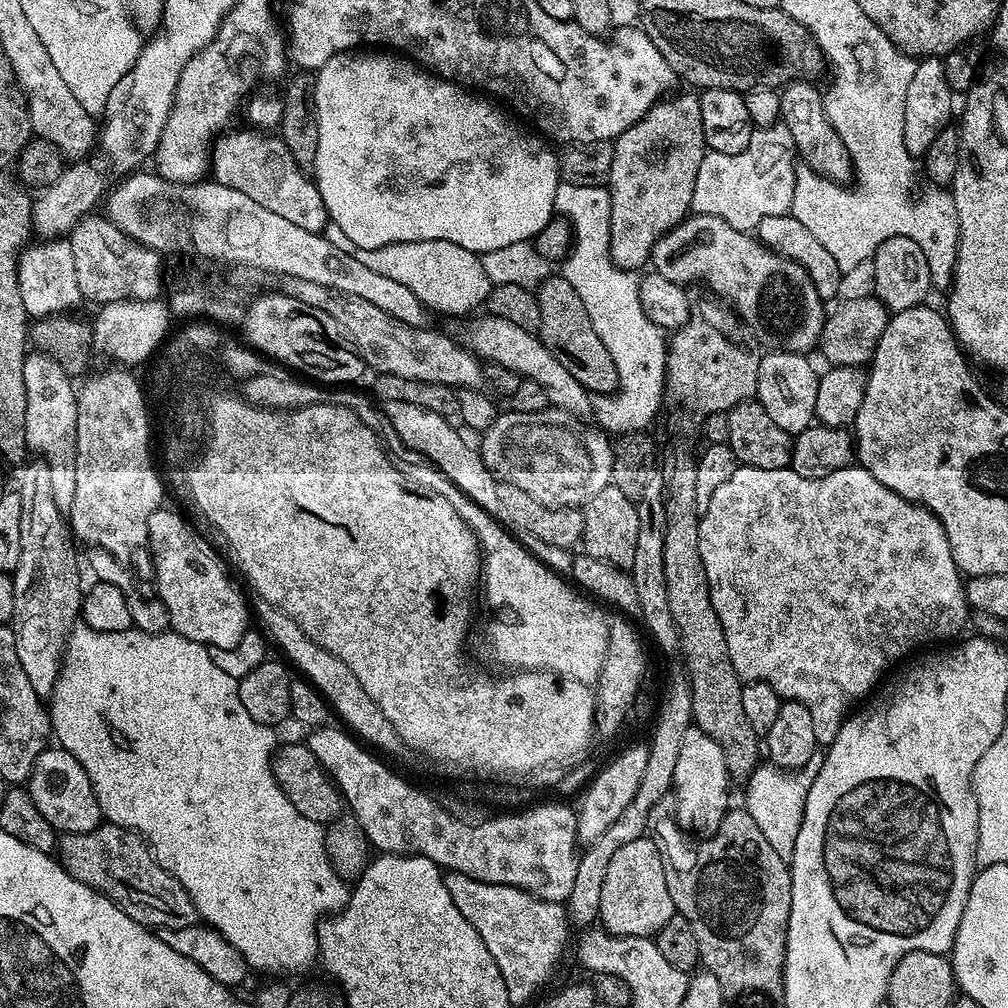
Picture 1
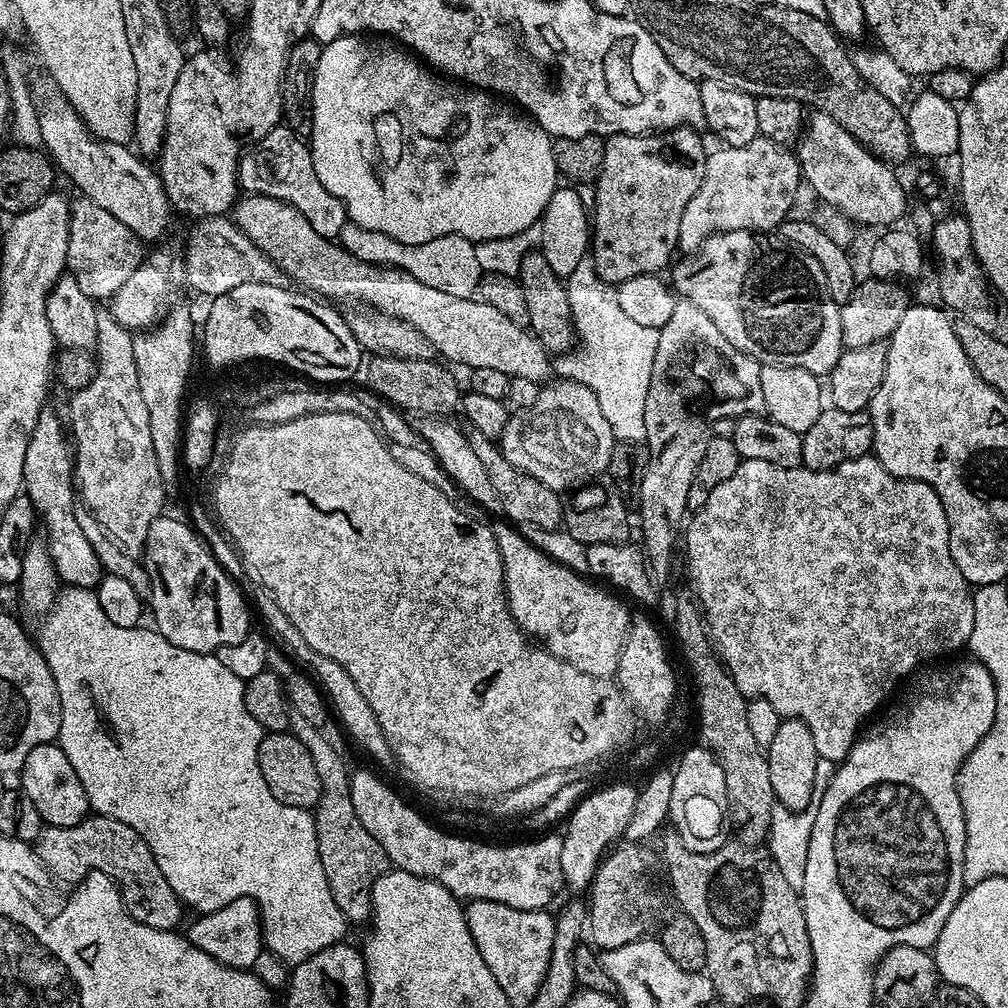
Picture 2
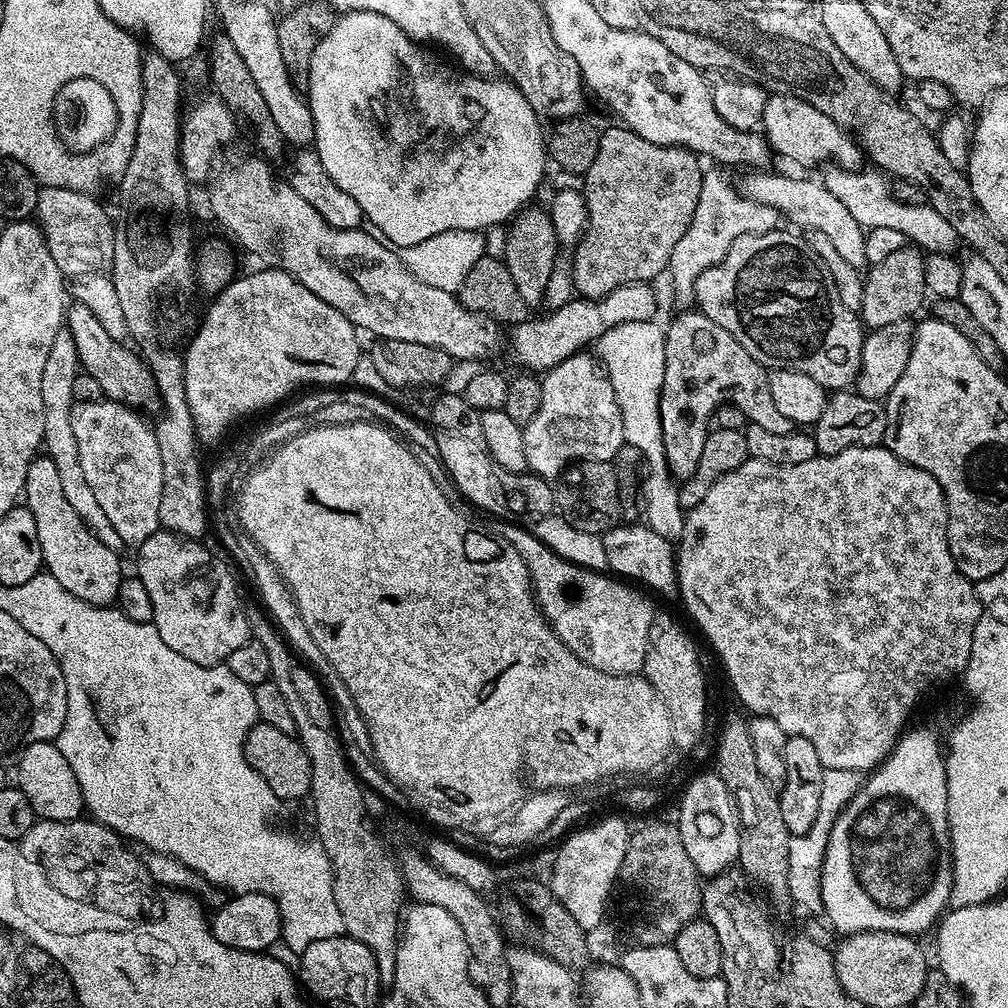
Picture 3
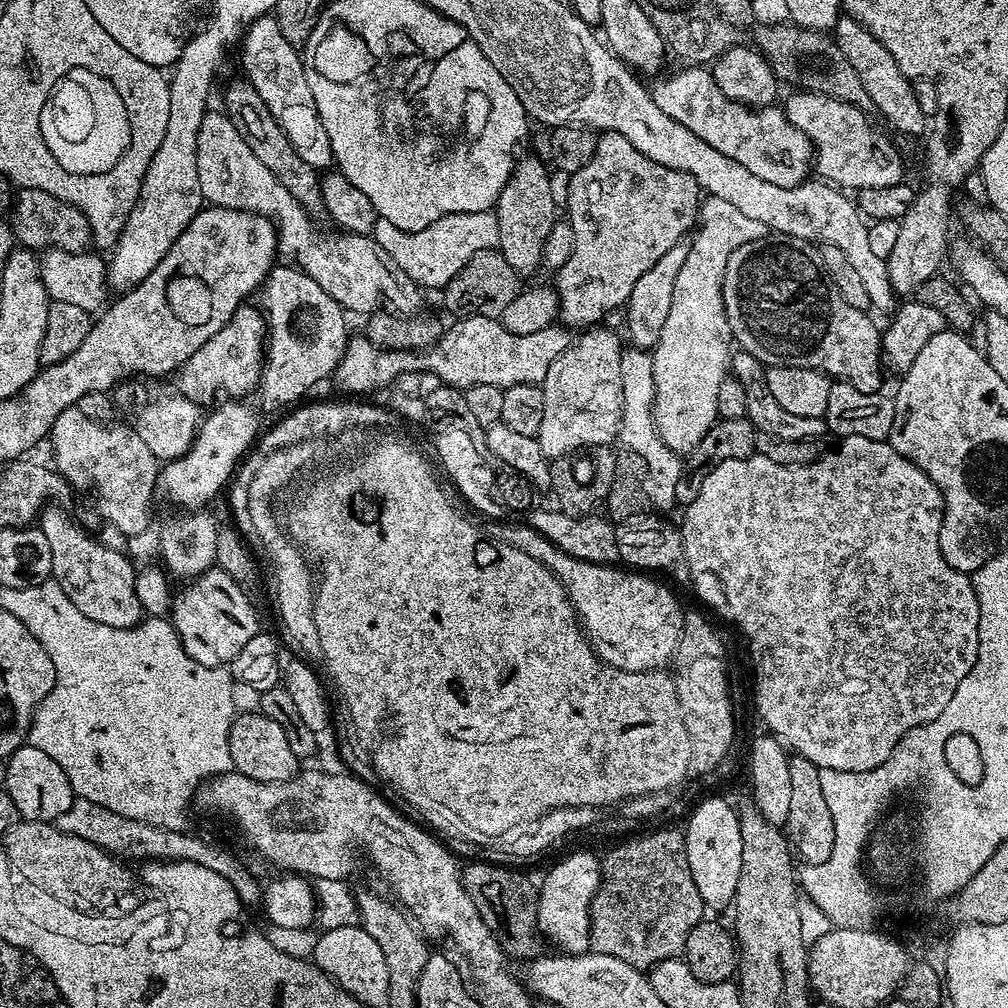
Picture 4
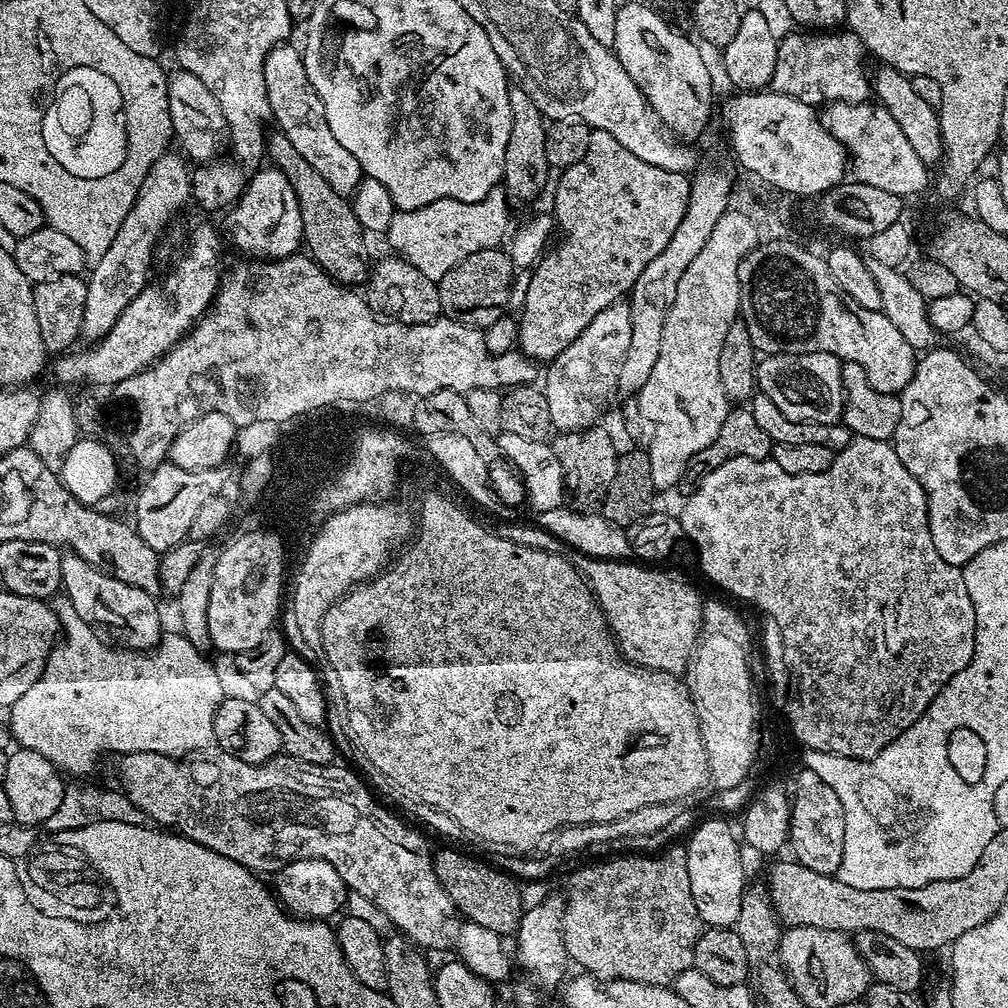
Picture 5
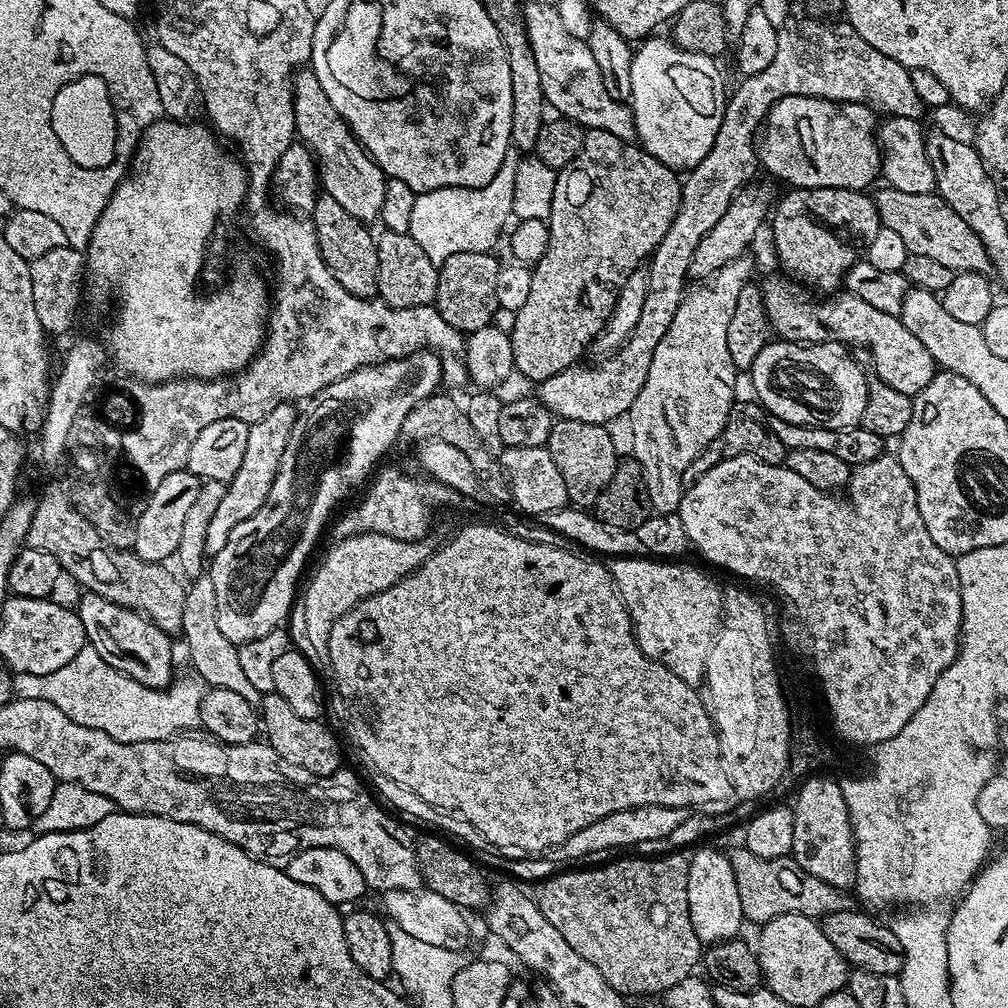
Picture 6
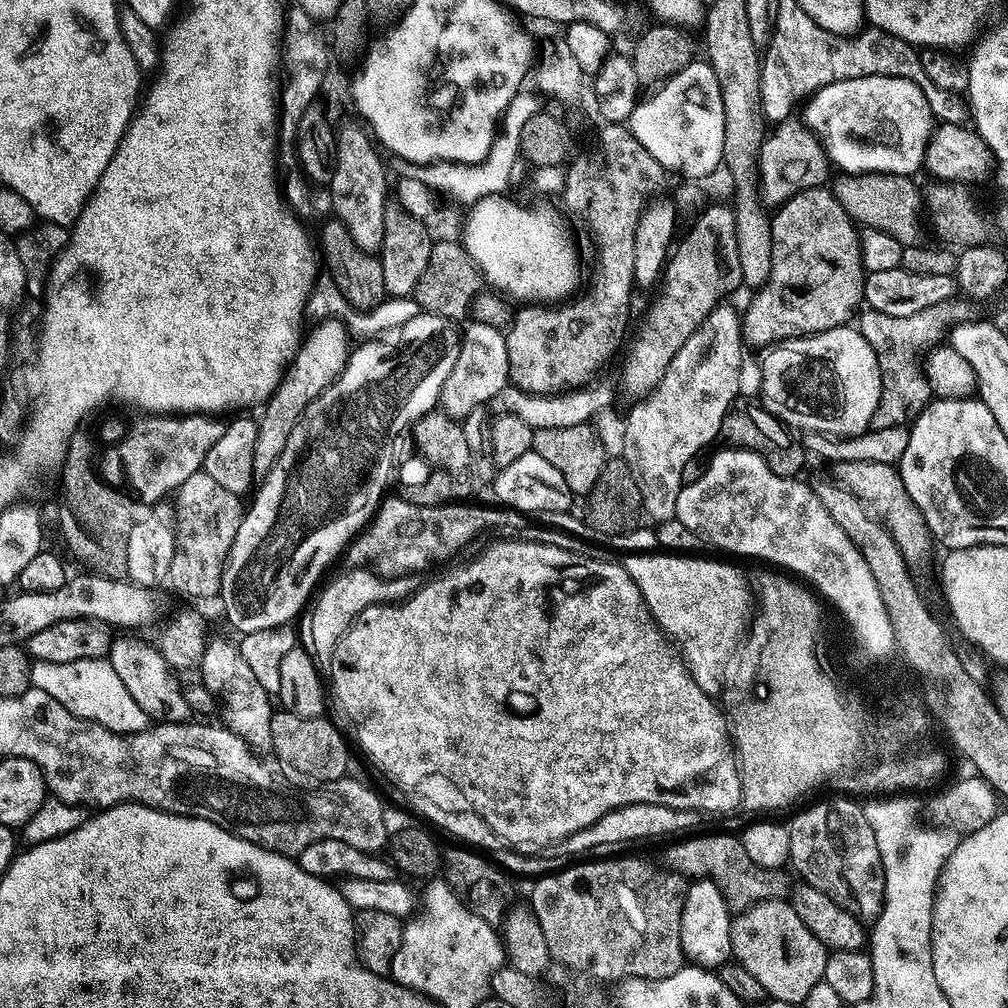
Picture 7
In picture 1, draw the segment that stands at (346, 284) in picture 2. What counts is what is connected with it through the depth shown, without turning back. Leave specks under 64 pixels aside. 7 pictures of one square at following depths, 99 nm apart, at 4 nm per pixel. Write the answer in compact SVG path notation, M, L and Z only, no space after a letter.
M477 315L477 320L469 326L466 340L468 351L475 357L490 364L501 364L506 366L506 370L514 370L514 374L525 380L538 382L538 386L546 390L546 398L551 407L561 408L577 418L584 418L587 412L589 415L593 411L593 397L580 385L578 378L574 378L574 374L570 374L570 370L566 370L566 366L562 366L562 362L558 362L558 358L554 358L550 350L546 350L537 333L522 330L522 326L506 322L506 318L480 315Z

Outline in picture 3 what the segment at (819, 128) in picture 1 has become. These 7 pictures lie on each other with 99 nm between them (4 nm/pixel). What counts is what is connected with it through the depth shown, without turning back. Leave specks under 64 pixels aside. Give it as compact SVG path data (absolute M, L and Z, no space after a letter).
M837 166L829 167L828 173L822 177L822 183L846 210L850 210L850 215L854 217L854 222L858 222L866 230L877 228L878 226L892 228L903 234L905 241L919 246L925 253L955 253L958 237L954 226L938 214L938 210L931 208L929 204L907 205L897 198L893 192L893 185L889 177L879 170L864 172L865 170L853 170Z

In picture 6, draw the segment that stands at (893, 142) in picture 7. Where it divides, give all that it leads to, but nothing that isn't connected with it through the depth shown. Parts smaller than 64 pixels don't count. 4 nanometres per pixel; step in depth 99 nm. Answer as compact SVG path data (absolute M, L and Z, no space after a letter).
M787 96L770 110L758 140L758 160L766 171L780 180L789 180L792 188L867 189L882 172L882 151L878 143L877 113L866 104L842 104L817 96Z

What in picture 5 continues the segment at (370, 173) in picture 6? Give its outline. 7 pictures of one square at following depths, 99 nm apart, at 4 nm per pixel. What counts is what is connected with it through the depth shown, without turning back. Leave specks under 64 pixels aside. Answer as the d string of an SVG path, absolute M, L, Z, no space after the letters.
M292 42L277 44L268 51L264 59L264 77L266 90L270 98L270 108L278 131L290 140L291 145L306 158L323 178L344 197L351 197L359 187L365 175L358 158L338 142L334 130L330 130L330 122L326 122L326 114L322 106L322 98L318 98L318 90L310 82L306 74L304 58L299 47Z

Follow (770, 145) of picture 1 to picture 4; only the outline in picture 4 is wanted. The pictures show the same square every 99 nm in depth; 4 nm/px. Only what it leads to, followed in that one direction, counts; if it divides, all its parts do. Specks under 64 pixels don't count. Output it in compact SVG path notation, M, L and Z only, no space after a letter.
M708 196L701 203L698 227L688 244L686 262L682 262L682 270L678 270L678 278L674 281L674 298L670 302L666 326L662 326L662 338L651 353L656 391L654 422L662 442L666 442L666 446L670 446L670 450L677 454L687 454L696 448L719 417L718 390L725 377L729 375L728 351L734 348L730 322L726 318L722 298L726 262L730 262L730 254L734 254L738 246L761 240L763 236L769 235L769 232L770 229L762 222L758 222L758 218L742 214L742 210L730 206L730 202L722 202L722 198Z

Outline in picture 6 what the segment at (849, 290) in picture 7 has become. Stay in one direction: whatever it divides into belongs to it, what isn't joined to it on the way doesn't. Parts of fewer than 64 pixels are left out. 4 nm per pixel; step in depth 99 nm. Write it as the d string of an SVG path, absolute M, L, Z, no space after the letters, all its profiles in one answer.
M792 188L781 200L779 197L770 225L772 244L785 268L781 269L793 281L817 293L835 293L850 266L861 259L862 245L882 227L875 199L868 194L858 188Z

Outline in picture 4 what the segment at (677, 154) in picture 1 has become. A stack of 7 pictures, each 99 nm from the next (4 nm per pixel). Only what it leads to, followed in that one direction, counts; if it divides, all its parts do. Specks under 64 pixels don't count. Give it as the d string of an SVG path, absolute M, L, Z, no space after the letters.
M607 130L596 137L594 158L590 158L582 170L571 173L567 180L568 220L576 235L576 249L557 270L554 289L560 300L559 319L569 329L584 330L599 325L603 321L600 319L610 315L615 308L623 309L630 298L630 290L634 290L634 282L638 282L638 278L642 278L642 274L646 274L666 250L681 243L697 227L702 189L690 174L650 162L650 158L646 158L642 150L634 150L622 134Z

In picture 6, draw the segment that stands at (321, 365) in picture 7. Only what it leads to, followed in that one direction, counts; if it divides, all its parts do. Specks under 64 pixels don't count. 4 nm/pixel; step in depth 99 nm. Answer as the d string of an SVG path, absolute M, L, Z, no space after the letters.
M295 403L279 404L258 422L251 424L246 438L246 454L242 454L242 466L238 466L238 474L227 481L222 502L210 520L210 527L206 530L205 553L209 557L216 556L222 546L230 538L230 530L238 526L238 522L246 522L254 514L258 514L260 507L266 502L270 494L270 486L274 486L274 478L282 466L282 454L286 454L286 442L290 442L290 430L294 430L294 422L298 415Z

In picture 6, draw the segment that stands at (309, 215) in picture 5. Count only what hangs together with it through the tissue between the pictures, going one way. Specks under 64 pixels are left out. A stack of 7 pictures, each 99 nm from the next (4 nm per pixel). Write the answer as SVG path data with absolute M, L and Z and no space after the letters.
M328 193L317 197L310 219L315 226L315 237L318 238L322 260L326 262L334 278L355 297L363 300L375 299L379 295L377 239L374 234L370 234L367 229L369 227L347 213Z

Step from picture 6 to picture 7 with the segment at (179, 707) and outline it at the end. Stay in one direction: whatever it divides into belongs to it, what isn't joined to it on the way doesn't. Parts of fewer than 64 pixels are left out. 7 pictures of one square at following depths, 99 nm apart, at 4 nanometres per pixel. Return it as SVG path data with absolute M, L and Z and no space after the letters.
M107 659L79 660L78 662L36 662L32 665L32 687L50 694L70 714L78 718L86 718L95 724L106 726L106 730L131 734L142 732L149 727L150 721L142 706L130 698L130 690L122 686L122 678L114 674L114 666L108 663Z

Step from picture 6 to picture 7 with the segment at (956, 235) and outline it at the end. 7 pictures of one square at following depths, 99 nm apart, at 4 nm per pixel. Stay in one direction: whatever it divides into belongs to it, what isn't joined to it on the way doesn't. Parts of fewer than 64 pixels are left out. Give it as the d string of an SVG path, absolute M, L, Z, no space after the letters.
M861 172L840 174L837 177L830 184L832 193L836 195L838 202L842 202L842 206L857 225L882 230L882 234L898 238L898 242L905 246L911 246L921 239L922 194L916 190L912 176L895 176L889 172Z

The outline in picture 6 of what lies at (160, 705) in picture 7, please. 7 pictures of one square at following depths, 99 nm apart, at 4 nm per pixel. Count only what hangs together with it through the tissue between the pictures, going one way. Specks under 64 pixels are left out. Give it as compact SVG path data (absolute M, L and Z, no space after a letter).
M85 591L83 595L78 611L84 627L84 639L91 648L98 650L98 654L102 654L102 662L114 666L114 670L134 678L134 682L142 686L167 689L174 679L173 637L142 612L135 612L133 608L126 606L118 606L90 591Z

